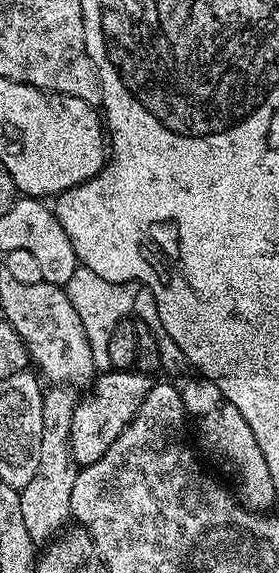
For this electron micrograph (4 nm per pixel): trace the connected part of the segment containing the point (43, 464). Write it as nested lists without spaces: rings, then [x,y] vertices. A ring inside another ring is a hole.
[[[64,385],[50,386],[43,397],[43,449],[39,453],[39,469],[35,469],[35,477],[20,488],[23,521],[27,525],[27,533],[31,533],[34,543],[38,545],[48,544],[60,535],[71,519],[71,489],[79,468],[73,461],[69,438],[73,410],[78,402],[78,392]]]

